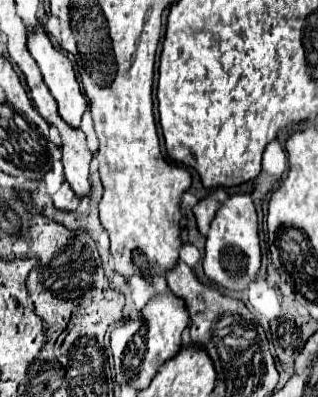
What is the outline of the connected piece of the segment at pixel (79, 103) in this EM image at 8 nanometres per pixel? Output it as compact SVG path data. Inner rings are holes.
M37 25L35 31L33 31L33 35L29 37L29 53L37 61L41 73L43 73L43 81L49 87L51 95L55 97L57 107L59 107L59 115L63 117L63 121L69 123L71 127L79 127L81 125L81 117L83 117L83 113L87 109L87 99L81 95L79 81L77 81L75 71L73 71L73 63L67 59L65 53L59 53L53 47L53 43L49 41L49 37L47 37L47 33L45 33L45 29L41 25Z

